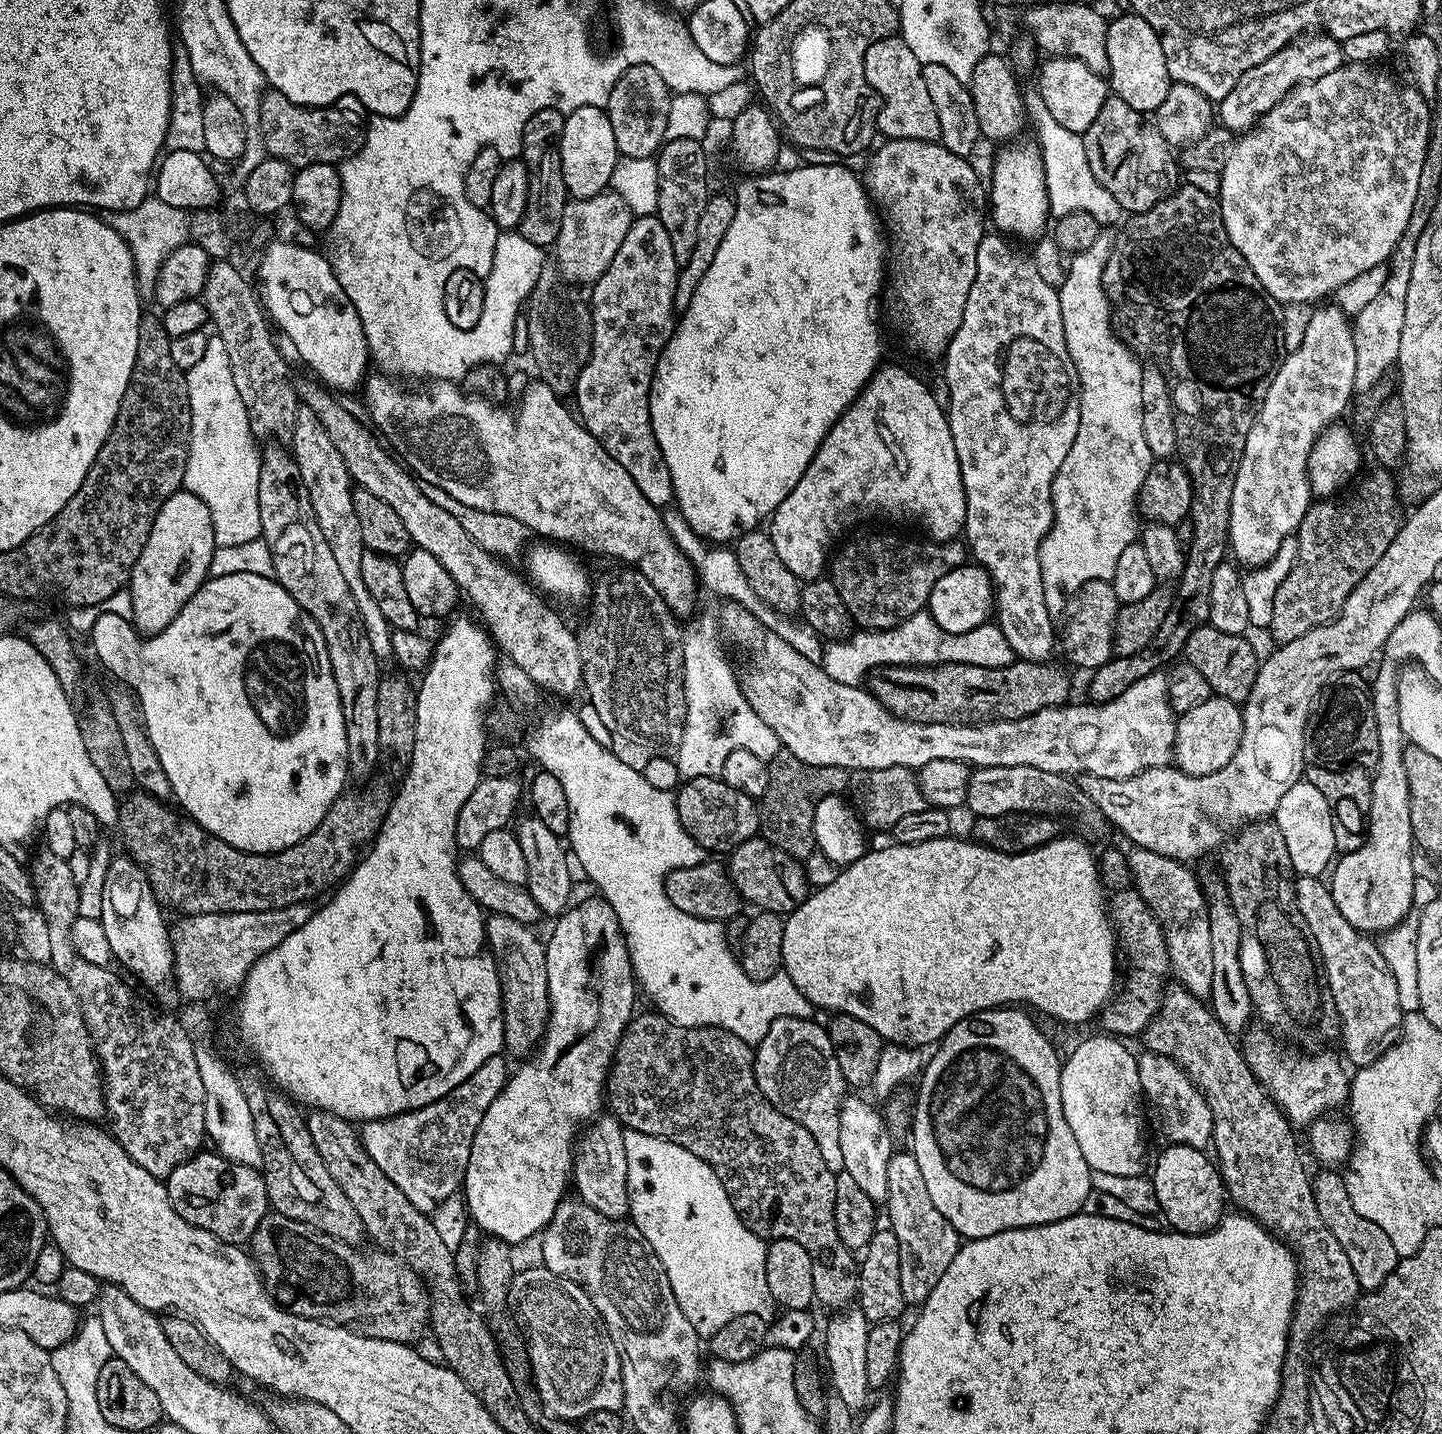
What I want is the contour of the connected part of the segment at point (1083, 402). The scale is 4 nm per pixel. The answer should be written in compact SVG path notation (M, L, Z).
M1101 230L1098 238L1094 238L1094 242L1090 242L1090 246L1086 250L1075 253L1067 261L1064 280L1058 287L1066 344L1080 379L1080 421L1078 422L1078 434L1074 438L1074 446L1070 446L1070 454L1066 454L1062 466L1058 466L1058 474L1052 483L1052 528L1041 546L1044 550L1044 560L1048 560L1048 594L1046 596L1046 604L1060 604L1060 600L1064 600L1064 596L1060 596L1060 592L1064 592L1064 588L1074 588L1079 593L1085 584L1091 582L1088 576L1100 576L1103 580L1111 581L1114 574L1114 566L1118 566L1118 554L1122 554L1122 550L1126 550L1126 546L1137 543L1138 524L1136 528L1136 508L1138 512L1138 497L1141 495L1144 480L1154 468L1154 464L1152 464L1154 463L1152 451L1150 446L1146 446L1146 438L1142 435L1142 374L1140 373L1142 364L1141 361L1136 361L1135 354L1116 337L1116 332L1112 329L1114 305L1108 298L1107 290L1104 289L1104 267L1110 258L1114 243L1113 233L1110 234L1108 232L1111 231Z

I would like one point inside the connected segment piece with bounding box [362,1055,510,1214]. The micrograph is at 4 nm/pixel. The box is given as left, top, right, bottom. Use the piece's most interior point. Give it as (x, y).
(424, 1152)

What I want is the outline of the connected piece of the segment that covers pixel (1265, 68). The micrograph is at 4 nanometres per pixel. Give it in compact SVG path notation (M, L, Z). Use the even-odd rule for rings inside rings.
M1326 42L1320 43L1312 50L1298 45L1288 45L1275 52L1266 62L1259 63L1258 66L1251 67L1250 70L1246 70L1245 74L1242 74L1232 90L1238 105L1224 104L1221 108L1219 105L1218 118L1223 127L1234 134L1245 131L1247 129L1245 122L1255 123L1260 116L1280 103L1293 88L1299 87L1302 83L1312 83L1343 65L1343 51L1338 48L1328 51L1330 46ZM1238 114L1241 114L1241 120L1238 120Z

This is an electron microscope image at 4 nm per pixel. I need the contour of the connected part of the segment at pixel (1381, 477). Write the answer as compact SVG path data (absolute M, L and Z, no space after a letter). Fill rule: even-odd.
M1372 466L1369 472L1362 472L1339 494L1331 498L1317 499L1302 518L1294 536L1296 562L1290 574L1286 574L1286 582L1282 582L1278 594L1274 596L1274 618L1270 632L1277 636L1277 641L1292 640L1296 636L1306 634L1312 628L1332 623L1343 610L1347 596L1358 586L1359 580L1367 571L1378 562L1382 554L1385 554L1386 548L1400 531L1402 514L1400 516L1399 510L1396 509L1396 484L1392 481L1393 473L1379 466Z

